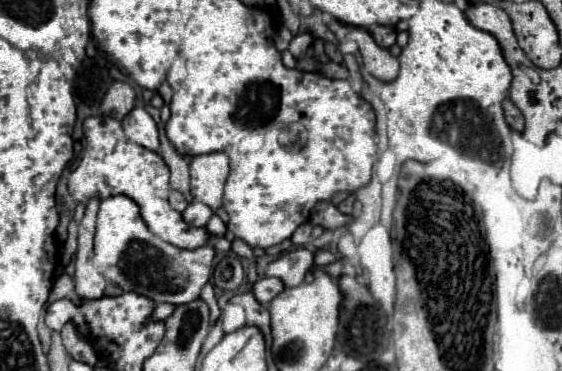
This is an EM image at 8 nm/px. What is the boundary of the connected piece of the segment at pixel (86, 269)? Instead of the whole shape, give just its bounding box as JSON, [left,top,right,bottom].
[76,198,106,300]

